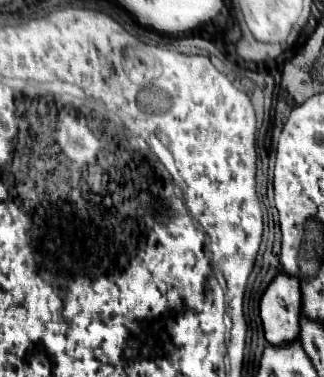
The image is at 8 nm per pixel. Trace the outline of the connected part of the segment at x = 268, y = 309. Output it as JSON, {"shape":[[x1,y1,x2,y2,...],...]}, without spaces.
{"shape":[[277,273,259,301,259,315,269,343,289,343,299,337,301,289,299,277]]}

